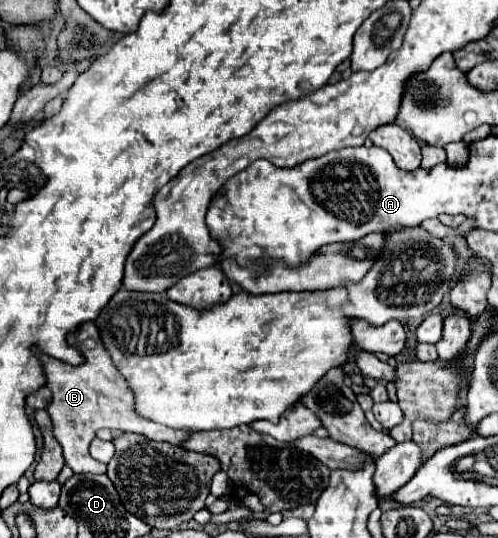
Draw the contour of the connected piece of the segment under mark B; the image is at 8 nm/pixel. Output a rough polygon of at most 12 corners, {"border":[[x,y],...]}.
{"border":[[92,321],[68,341],[86,363],[42,357],[48,413],[66,465],[106,473],[88,453],[102,427],[182,445],[190,431],[134,411]]}

